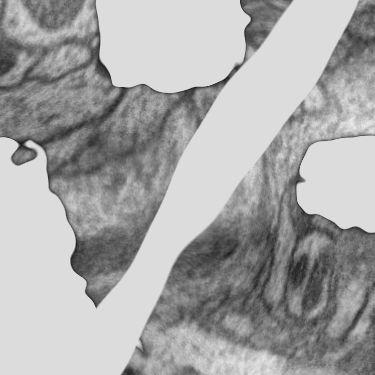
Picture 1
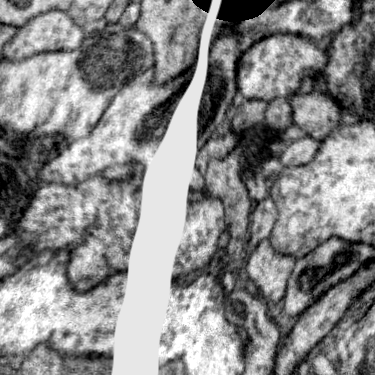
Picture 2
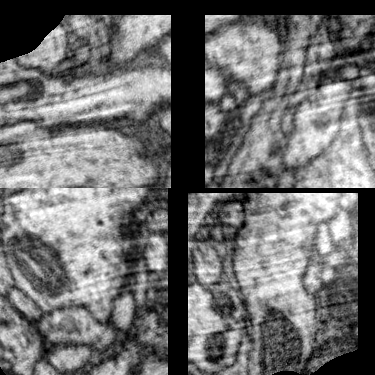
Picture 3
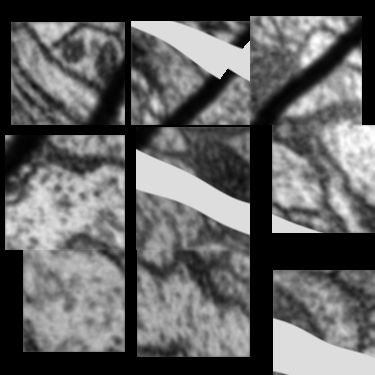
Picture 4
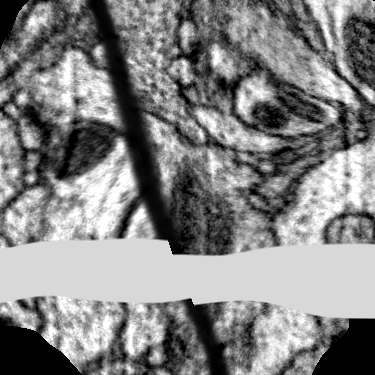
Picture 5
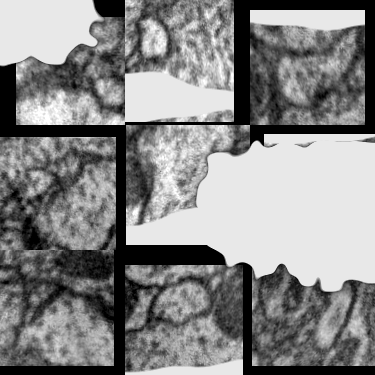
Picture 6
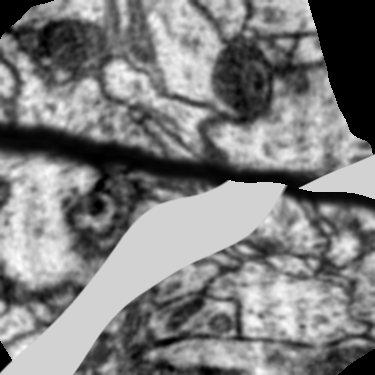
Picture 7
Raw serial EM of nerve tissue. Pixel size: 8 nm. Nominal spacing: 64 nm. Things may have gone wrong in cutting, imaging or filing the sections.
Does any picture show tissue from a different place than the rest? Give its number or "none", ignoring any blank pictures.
3

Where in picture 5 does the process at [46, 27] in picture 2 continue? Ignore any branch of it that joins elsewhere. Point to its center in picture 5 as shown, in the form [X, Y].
[22, 218]

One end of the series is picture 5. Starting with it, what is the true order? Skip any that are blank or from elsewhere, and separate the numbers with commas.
5, 1, 6, 7, 4, 2

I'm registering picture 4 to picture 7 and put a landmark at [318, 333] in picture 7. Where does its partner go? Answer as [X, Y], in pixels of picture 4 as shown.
[27, 294]

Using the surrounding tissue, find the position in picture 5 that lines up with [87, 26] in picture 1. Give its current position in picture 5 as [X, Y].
[6, 180]

